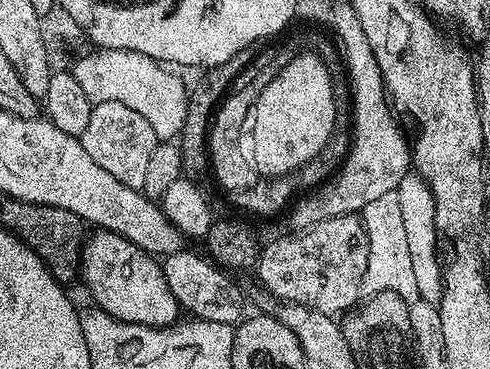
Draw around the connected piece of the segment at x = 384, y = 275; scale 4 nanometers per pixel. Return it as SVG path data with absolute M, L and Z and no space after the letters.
M391 191L375 201L370 201L362 212L364 228L370 241L370 257L366 261L366 277L364 278L363 294L377 295L383 291L398 293L410 304L421 298L418 293L418 284L414 278L410 248L406 241L406 228L402 218L402 208L398 202L398 193Z

